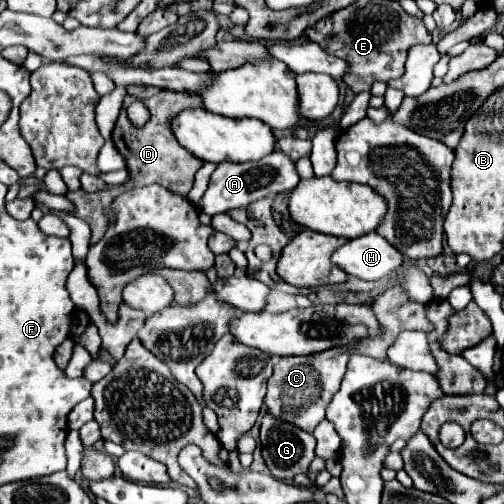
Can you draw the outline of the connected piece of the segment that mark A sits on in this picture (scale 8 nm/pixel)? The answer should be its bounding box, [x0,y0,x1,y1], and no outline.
[198,151,300,215]

